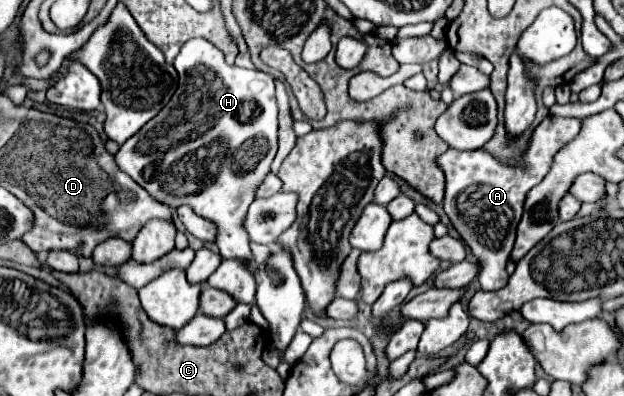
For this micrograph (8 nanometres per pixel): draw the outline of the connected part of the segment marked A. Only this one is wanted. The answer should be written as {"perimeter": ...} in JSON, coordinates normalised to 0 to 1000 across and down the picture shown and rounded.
{"perimeter":[[[893,290],[873,295],[854,331],[851,371],[838,402],[845,417],[841,427],[813,422],[771,376],[761,381],[716,376],[710,391],[704,391],[700,417],[716,447],[710,528],[723,553],[726,573],[732,578],[732,588],[739,593],[739,604],[752,619],[755,639],[761,644],[771,674],[768,710],[774,735],[793,735],[813,715],[816,694],[809,684],[809,664],[825,614],[825,583],[838,538],[845,482],[851,482],[851,472],[870,457],[877,432],[883,427],[889,386],[915,351],[921,351],[928,326],[931,326],[928,301],[905,301]]]}

